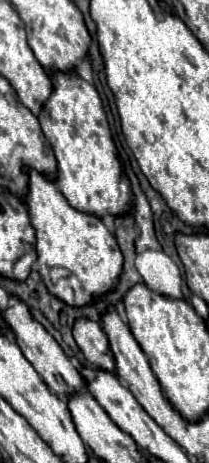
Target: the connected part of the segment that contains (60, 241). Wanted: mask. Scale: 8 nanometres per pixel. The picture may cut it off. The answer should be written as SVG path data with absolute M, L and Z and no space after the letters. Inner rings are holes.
M26 169L30 175L30 193L26 197L26 207L30 213L30 221L36 229L36 251L38 251L38 271L50 291L50 295L58 297L70 307L86 307L94 305L104 293L114 291L118 277L122 273L122 253L114 239L114 235L106 229L102 219L76 211L68 205L58 187L42 177L34 169ZM66 267L72 271L70 277L52 283L46 269Z

